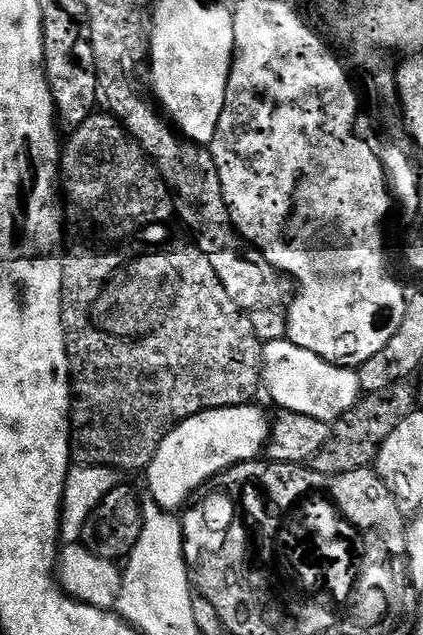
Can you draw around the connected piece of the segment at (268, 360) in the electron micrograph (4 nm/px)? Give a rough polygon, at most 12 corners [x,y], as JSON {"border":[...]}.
{"border":[[288,337],[264,343],[274,407],[330,424],[362,397],[356,369]]}

